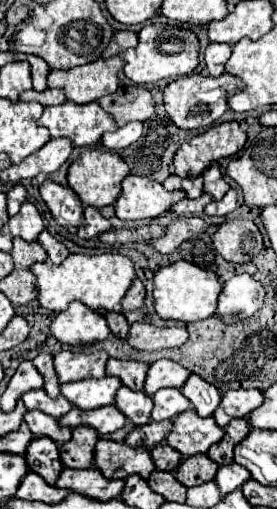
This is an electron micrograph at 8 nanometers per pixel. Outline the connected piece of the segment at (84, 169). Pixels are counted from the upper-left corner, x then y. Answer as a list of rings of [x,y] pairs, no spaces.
[[[86,151],[68,171],[68,183],[84,205],[112,205],[120,195],[120,183],[128,175],[128,165],[112,151]]]

